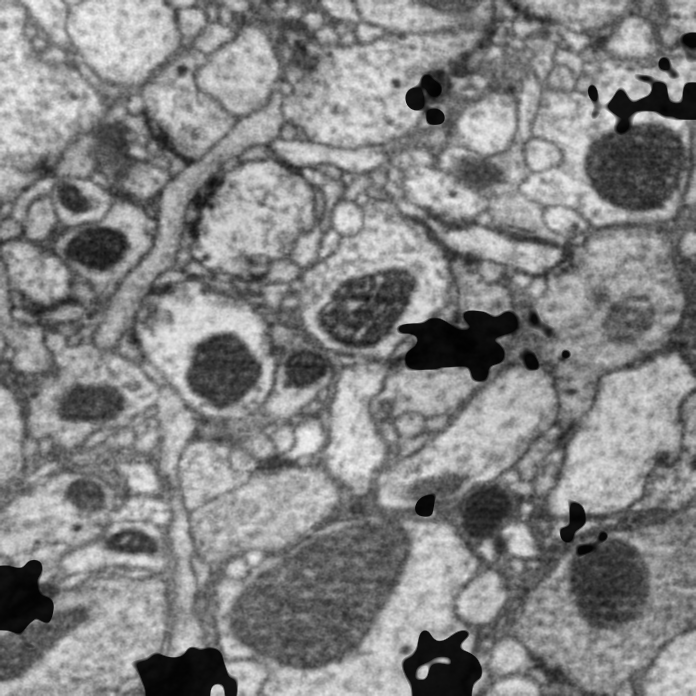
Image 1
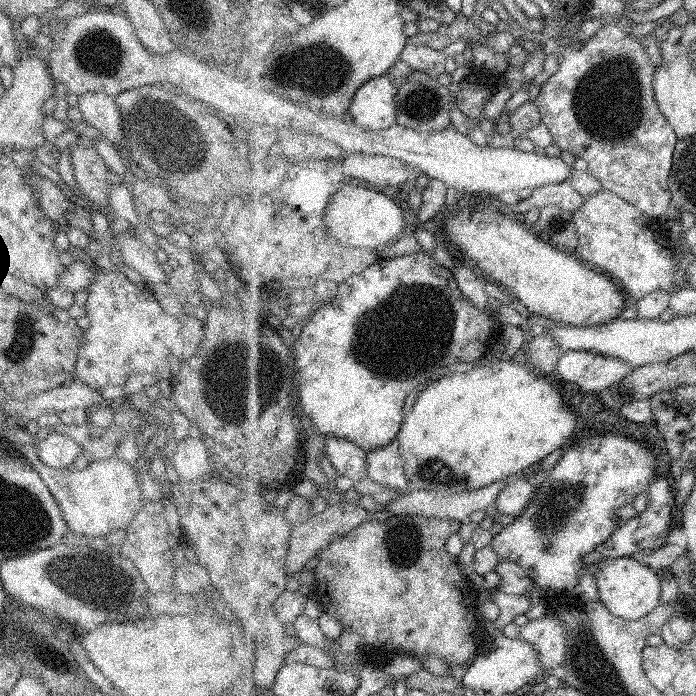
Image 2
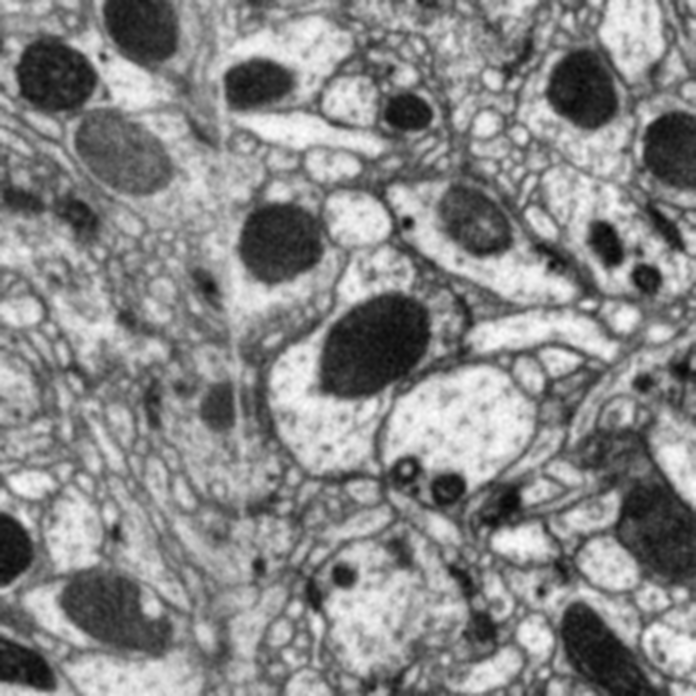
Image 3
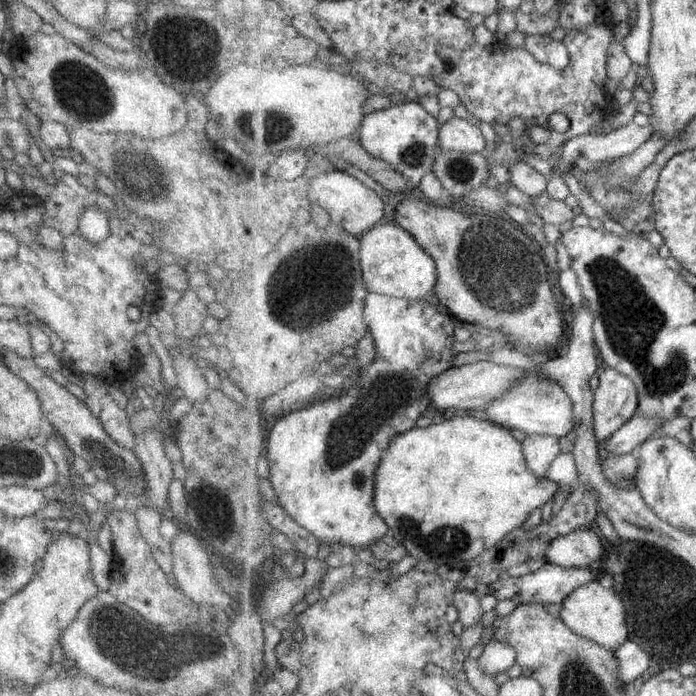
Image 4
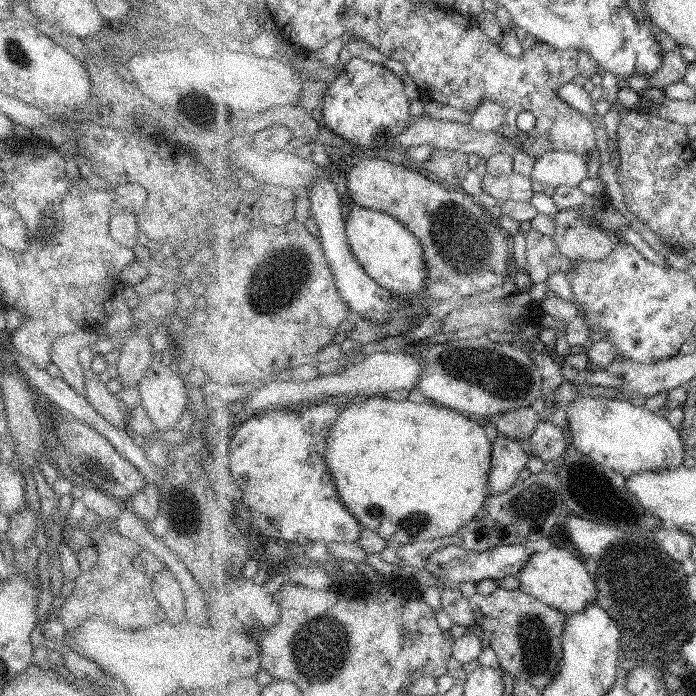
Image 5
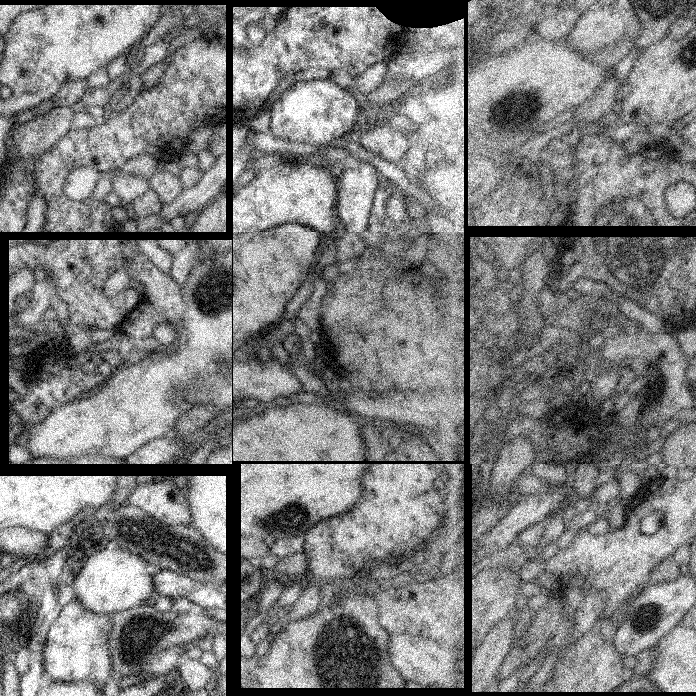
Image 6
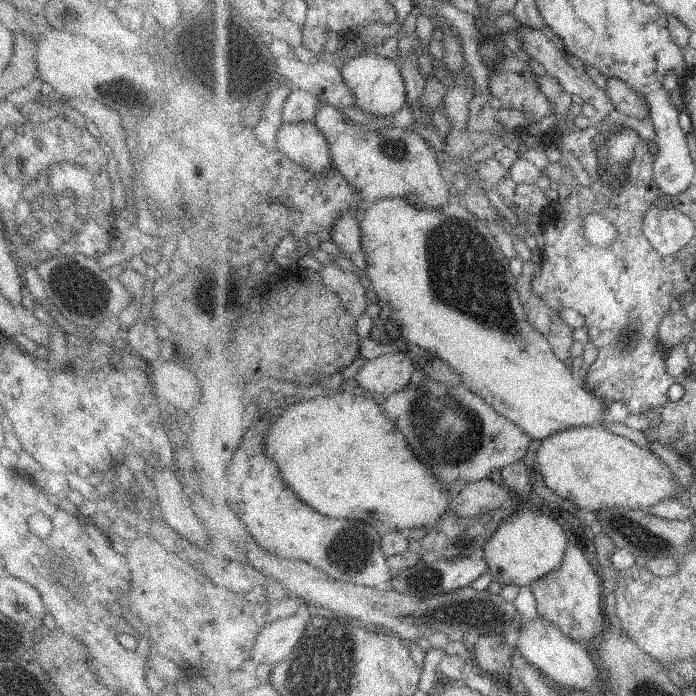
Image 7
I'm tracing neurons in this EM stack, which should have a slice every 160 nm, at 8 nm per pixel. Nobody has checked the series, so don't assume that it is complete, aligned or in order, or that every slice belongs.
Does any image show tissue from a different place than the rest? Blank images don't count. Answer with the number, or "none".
1

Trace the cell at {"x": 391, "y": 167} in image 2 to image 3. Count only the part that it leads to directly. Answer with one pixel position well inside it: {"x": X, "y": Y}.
{"x": 331, "y": 169}

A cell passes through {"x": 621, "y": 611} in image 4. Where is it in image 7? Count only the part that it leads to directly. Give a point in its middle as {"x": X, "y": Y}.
{"x": 531, "y": 545}

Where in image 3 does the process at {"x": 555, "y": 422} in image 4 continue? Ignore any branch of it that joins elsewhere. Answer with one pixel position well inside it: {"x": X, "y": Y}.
{"x": 559, "y": 362}

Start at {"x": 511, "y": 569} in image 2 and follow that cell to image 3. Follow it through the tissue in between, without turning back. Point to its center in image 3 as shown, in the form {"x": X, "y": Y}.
{"x": 598, "y": 634}

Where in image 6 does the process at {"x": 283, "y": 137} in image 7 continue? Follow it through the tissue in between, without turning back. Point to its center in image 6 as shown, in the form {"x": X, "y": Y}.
{"x": 354, "y": 196}

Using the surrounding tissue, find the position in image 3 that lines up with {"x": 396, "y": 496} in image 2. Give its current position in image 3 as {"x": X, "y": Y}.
{"x": 388, "y": 495}

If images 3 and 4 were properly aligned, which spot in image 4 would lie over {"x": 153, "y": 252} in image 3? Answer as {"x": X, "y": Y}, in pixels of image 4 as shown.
{"x": 178, "y": 279}

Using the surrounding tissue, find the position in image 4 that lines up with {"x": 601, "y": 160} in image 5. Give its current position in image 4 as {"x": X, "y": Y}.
{"x": 637, "y": 184}

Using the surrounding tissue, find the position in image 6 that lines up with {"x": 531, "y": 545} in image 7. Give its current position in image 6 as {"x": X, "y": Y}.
{"x": 126, "y": 561}

